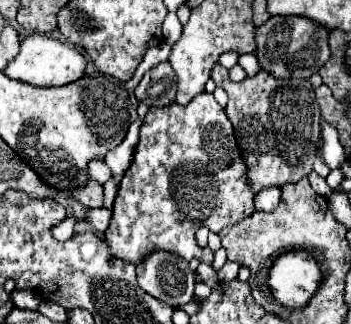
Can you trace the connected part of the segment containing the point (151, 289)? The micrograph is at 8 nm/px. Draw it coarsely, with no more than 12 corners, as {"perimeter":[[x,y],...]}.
{"perimeter":[[159,251],[137,265],[137,283],[171,307],[193,299],[185,259]]}

